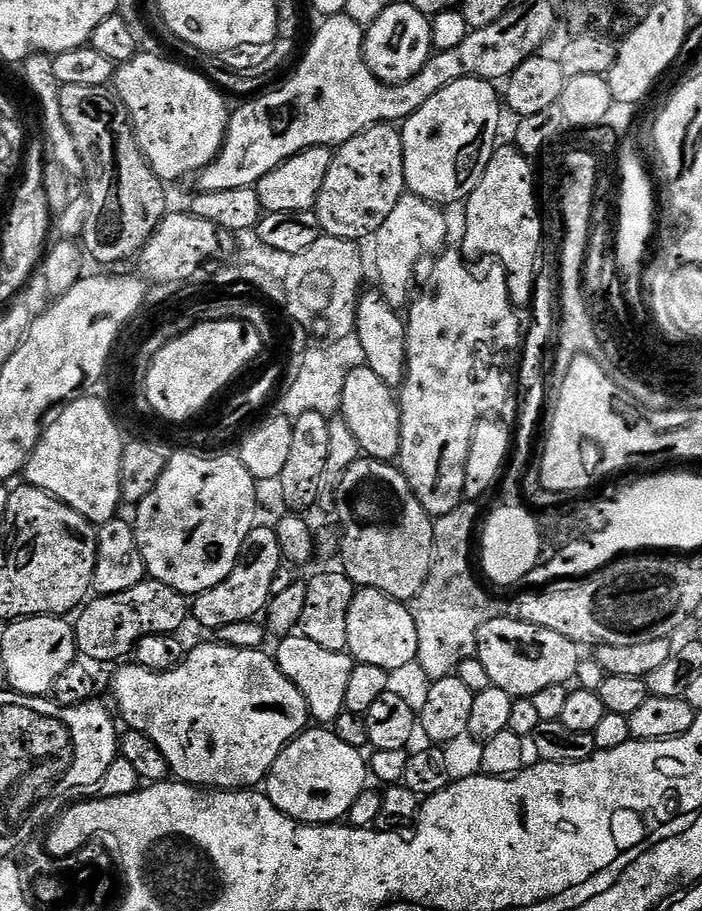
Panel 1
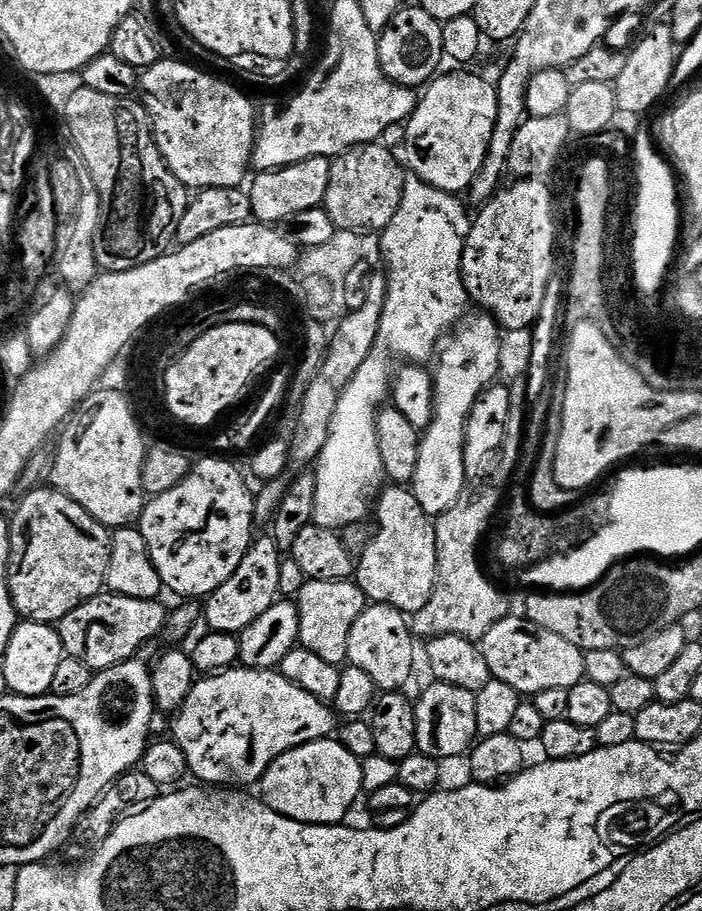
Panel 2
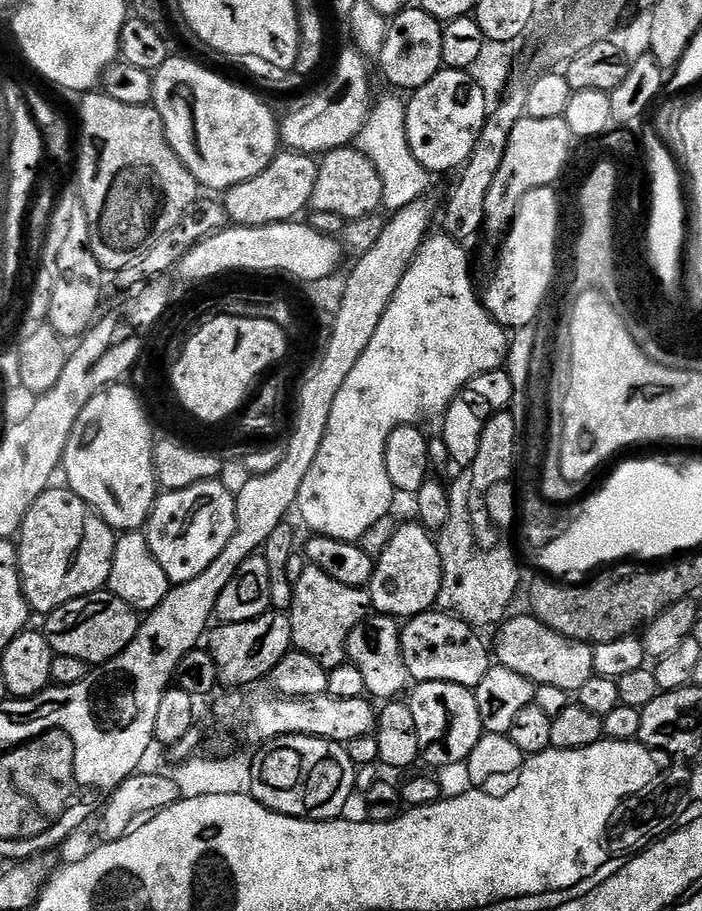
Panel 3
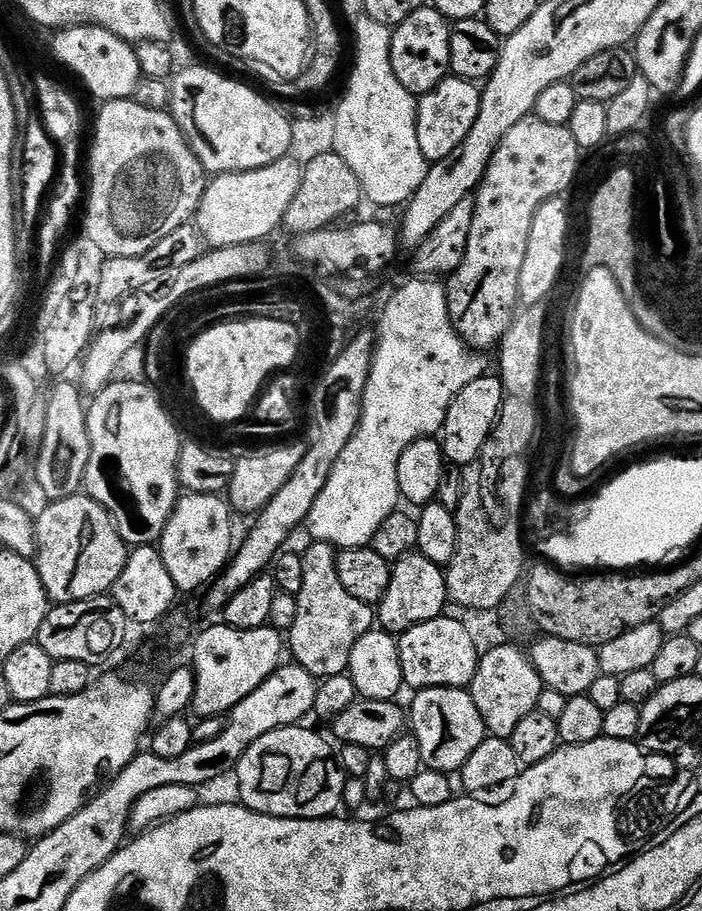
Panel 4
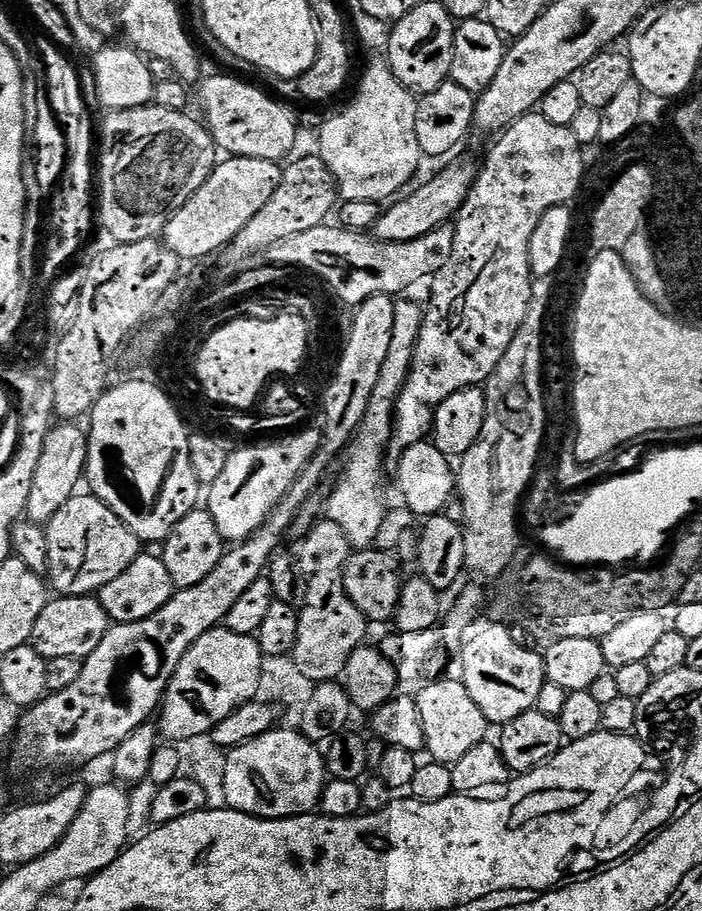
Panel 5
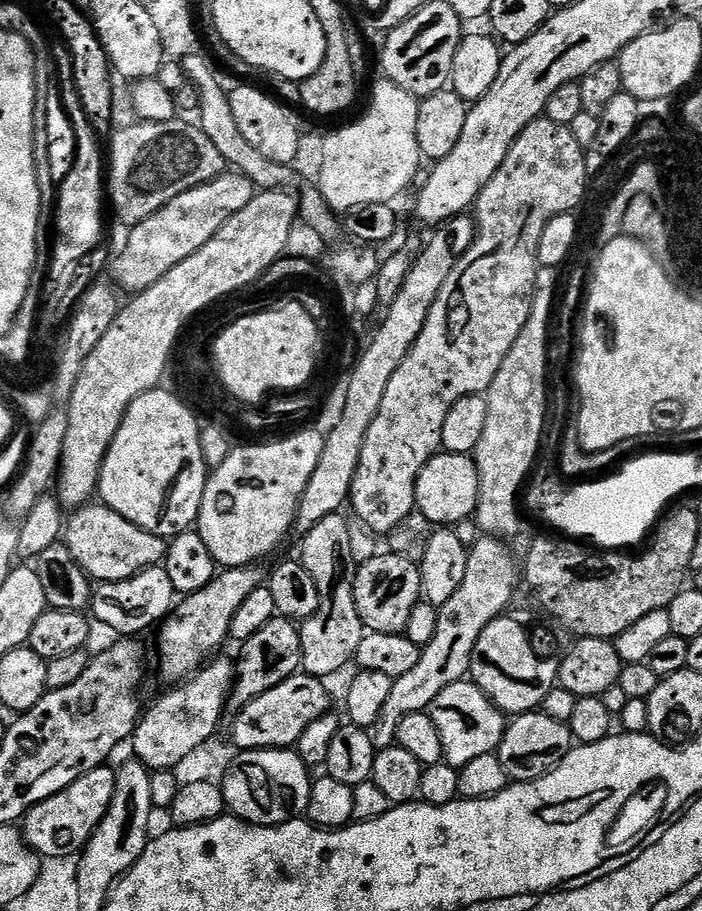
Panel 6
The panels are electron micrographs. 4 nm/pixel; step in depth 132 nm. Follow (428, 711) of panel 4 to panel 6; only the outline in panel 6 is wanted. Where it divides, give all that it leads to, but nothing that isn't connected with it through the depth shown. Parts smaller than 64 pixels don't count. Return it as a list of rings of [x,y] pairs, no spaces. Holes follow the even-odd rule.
[[[467,679],[446,686],[434,698],[430,715],[442,738],[443,763],[454,769],[464,768],[470,762],[474,762],[474,758],[482,758],[482,754],[495,753],[503,740],[506,727],[505,713],[489,700],[488,695],[477,684]]]

